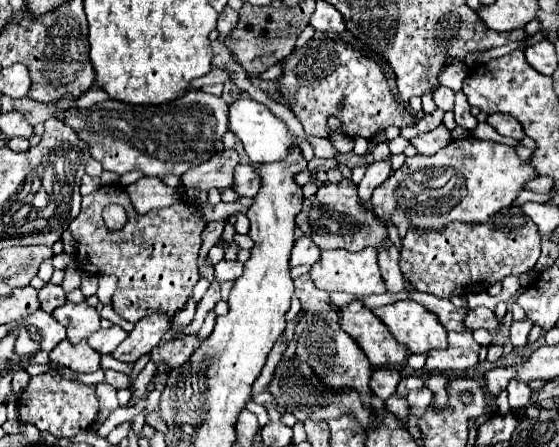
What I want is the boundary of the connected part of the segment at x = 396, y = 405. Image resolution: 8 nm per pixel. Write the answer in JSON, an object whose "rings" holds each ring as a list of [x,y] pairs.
{"rings":[[[393,395],[393,397],[389,397],[385,403],[387,403],[387,409],[389,409],[391,413],[395,413],[395,415],[399,415],[403,421],[407,421],[409,405],[407,405],[405,399],[399,399],[397,395]]]}

